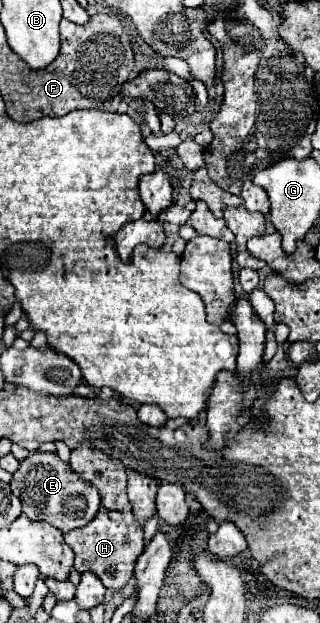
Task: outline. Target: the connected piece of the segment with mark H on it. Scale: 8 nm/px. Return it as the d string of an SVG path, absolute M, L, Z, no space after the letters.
M99 510L97 516L87 526L64 534L64 540L75 552L75 570L93 572L103 582L105 588L115 590L115 592L121 592L127 586L127 582L131 580L135 560L145 546L143 528L137 526L137 522L131 522L131 520L113 522L113 520L109 520L105 510Z

